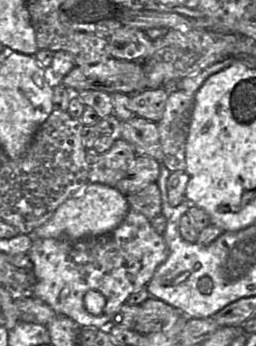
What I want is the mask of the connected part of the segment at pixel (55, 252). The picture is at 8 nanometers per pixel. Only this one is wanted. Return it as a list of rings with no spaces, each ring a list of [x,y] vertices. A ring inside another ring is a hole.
[[[130,208],[122,223],[103,235],[76,241],[35,238],[28,252],[36,278],[31,295],[48,304],[58,315],[73,319],[80,327],[108,330],[121,306],[130,295],[148,285],[168,255],[163,235],[154,230],[144,215]],[[90,290],[100,292],[106,299],[99,315],[92,315],[85,308],[84,296]]]

